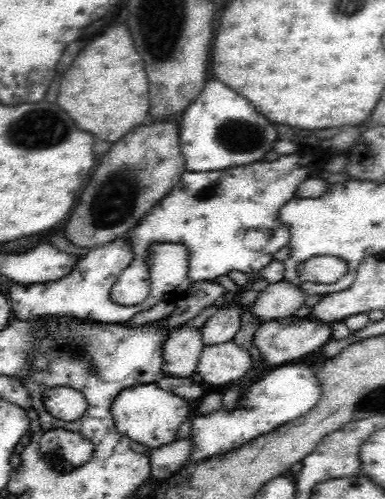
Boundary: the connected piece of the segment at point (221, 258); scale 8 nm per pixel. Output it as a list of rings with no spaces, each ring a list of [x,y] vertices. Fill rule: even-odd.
[[[312,151],[297,152],[292,155],[282,155],[270,163],[260,160],[238,168],[226,168],[220,171],[191,172],[186,170],[178,185],[175,185],[140,221],[127,231],[125,238],[129,241],[129,247],[133,253],[130,265],[122,271],[119,278],[113,283],[110,299],[118,305],[138,305],[142,303],[150,293],[151,277],[149,265],[146,263],[148,248],[152,243],[182,243],[188,250],[187,274],[190,281],[215,281],[220,275],[227,275],[229,271],[236,269],[242,273],[262,272],[282,247],[286,247],[290,241],[290,232],[282,228],[279,221],[279,209],[290,199],[295,197],[296,188],[307,179],[316,177],[320,171],[324,171],[324,165],[328,159],[320,159],[313,155]],[[250,229],[264,231],[270,235],[268,243],[258,249],[250,249],[244,246],[244,234]]]

